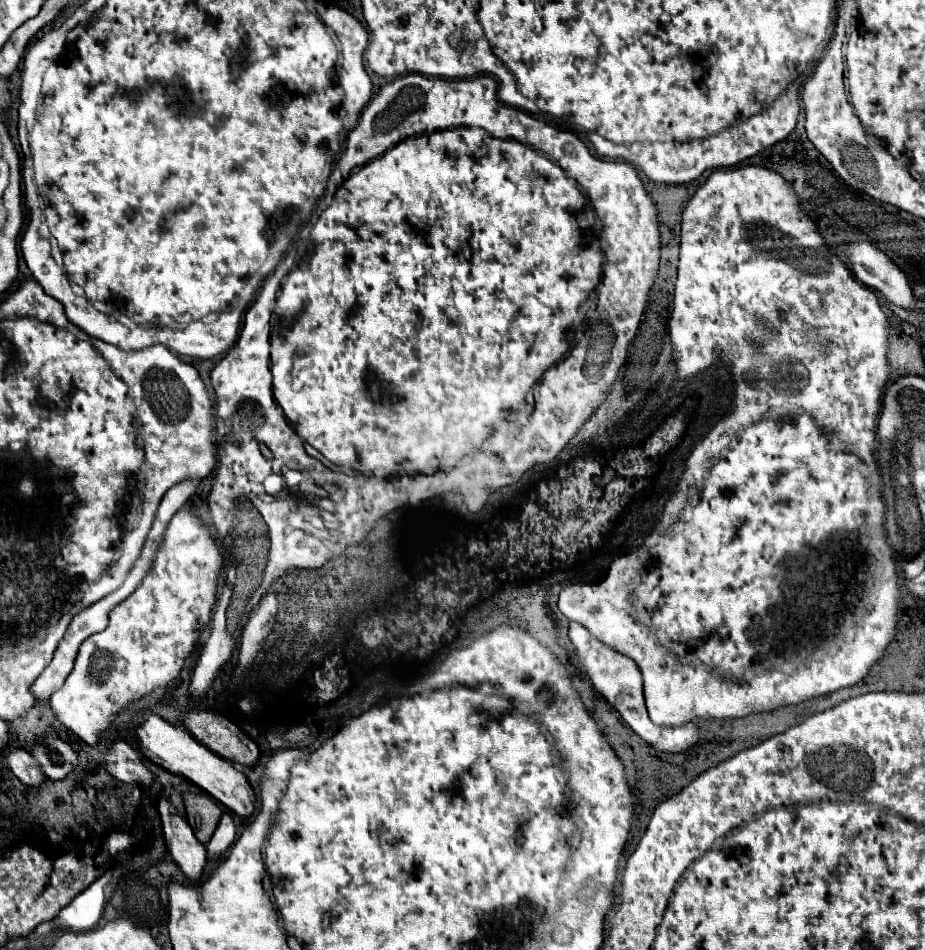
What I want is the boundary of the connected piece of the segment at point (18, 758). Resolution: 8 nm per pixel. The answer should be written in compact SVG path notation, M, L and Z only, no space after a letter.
M16 748L16 750L6 752L6 760L8 760L10 770L14 772L14 776L22 784L26 784L26 786L40 786L40 784L46 782L46 776L44 776L42 768L36 764L36 760L32 758L30 752L26 752L22 748Z

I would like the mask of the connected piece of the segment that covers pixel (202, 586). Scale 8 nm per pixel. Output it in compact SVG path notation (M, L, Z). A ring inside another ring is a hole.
M188 506L180 508L168 524L152 570L126 600L112 608L112 612L108 614L108 628L104 632L88 636L80 644L70 676L66 678L64 686L50 696L50 708L58 722L66 730L82 738L88 746L96 746L100 742L100 736L112 724L114 714L122 712L128 704L144 698L156 688L168 686L172 680L176 680L184 666L184 660L198 644L202 630L210 624L210 612L216 602L216 586L222 566L224 560L220 548L216 546L204 522L196 514L192 514Z

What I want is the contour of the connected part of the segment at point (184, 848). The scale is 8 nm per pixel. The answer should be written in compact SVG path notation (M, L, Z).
M166 796L158 798L158 814L162 818L164 838L172 858L186 874L186 878L198 880L206 864L204 844L196 840L190 824L182 818L182 814L172 806L172 802Z

